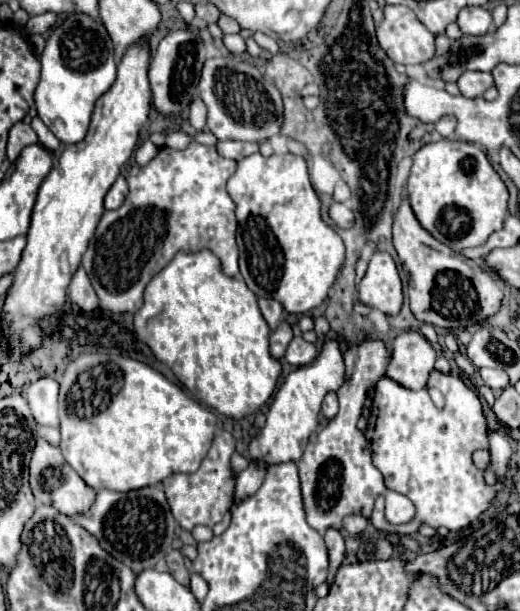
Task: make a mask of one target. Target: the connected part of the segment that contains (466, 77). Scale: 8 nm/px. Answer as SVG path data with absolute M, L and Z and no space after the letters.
M467 72L457 80L457 86L465 98L479 98L493 86L493 76L489 72Z

